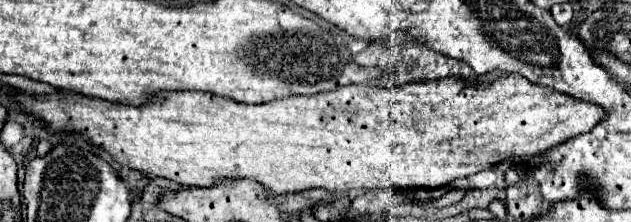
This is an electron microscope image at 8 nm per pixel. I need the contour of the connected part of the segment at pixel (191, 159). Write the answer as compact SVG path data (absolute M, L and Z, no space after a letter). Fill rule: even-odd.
M490 71L488 75L480 75L480 79L466 81L466 79L440 79L440 81L424 81L424 83L406 83L404 87L376 87L376 85L346 85L328 93L316 93L316 95L292 95L292 97L280 97L268 103L238 103L234 99L224 99L220 95L212 93L200 93L200 91L170 91L160 93L156 99L152 99L148 105L134 107L126 103L108 103L104 99L84 97L78 93L66 93L66 95L50 95L50 97L28 97L18 95L20 107L36 117L40 117L50 129L54 131L80 131L84 133L94 145L104 147L120 165L128 165L132 169L140 169L144 173L152 173L158 177L172 179L180 185L196 185L196 187L208 187L216 185L218 179L252 179L266 187L272 195L284 195L284 193L300 193L308 189L326 189L332 193L344 195L350 189L394 189L394 187L442 187L448 185L454 179L470 177L482 169L496 167L502 161L516 157L534 157L548 151L548 147L556 147L576 135L592 131L596 123L600 123L608 113L602 107L596 107L594 103L572 99L570 95L560 95L558 91L550 91L546 87L540 87L536 83L528 83L522 75L516 73L502 73L502 71Z

